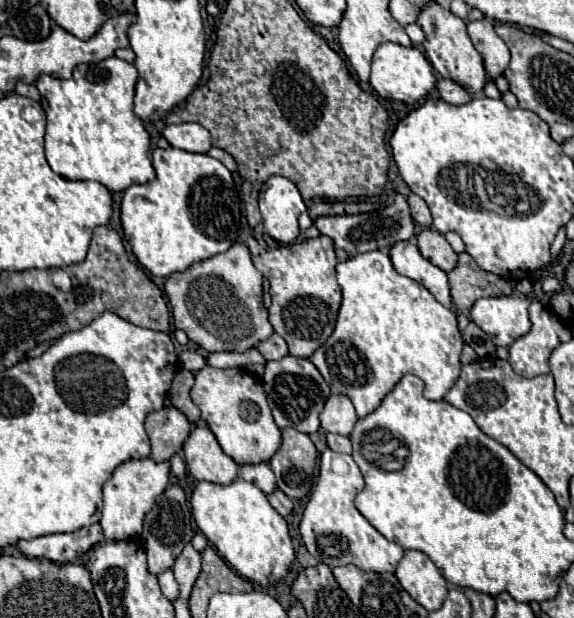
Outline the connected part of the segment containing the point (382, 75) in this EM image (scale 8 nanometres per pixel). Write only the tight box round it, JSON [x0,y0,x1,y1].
[370,42,436,104]

